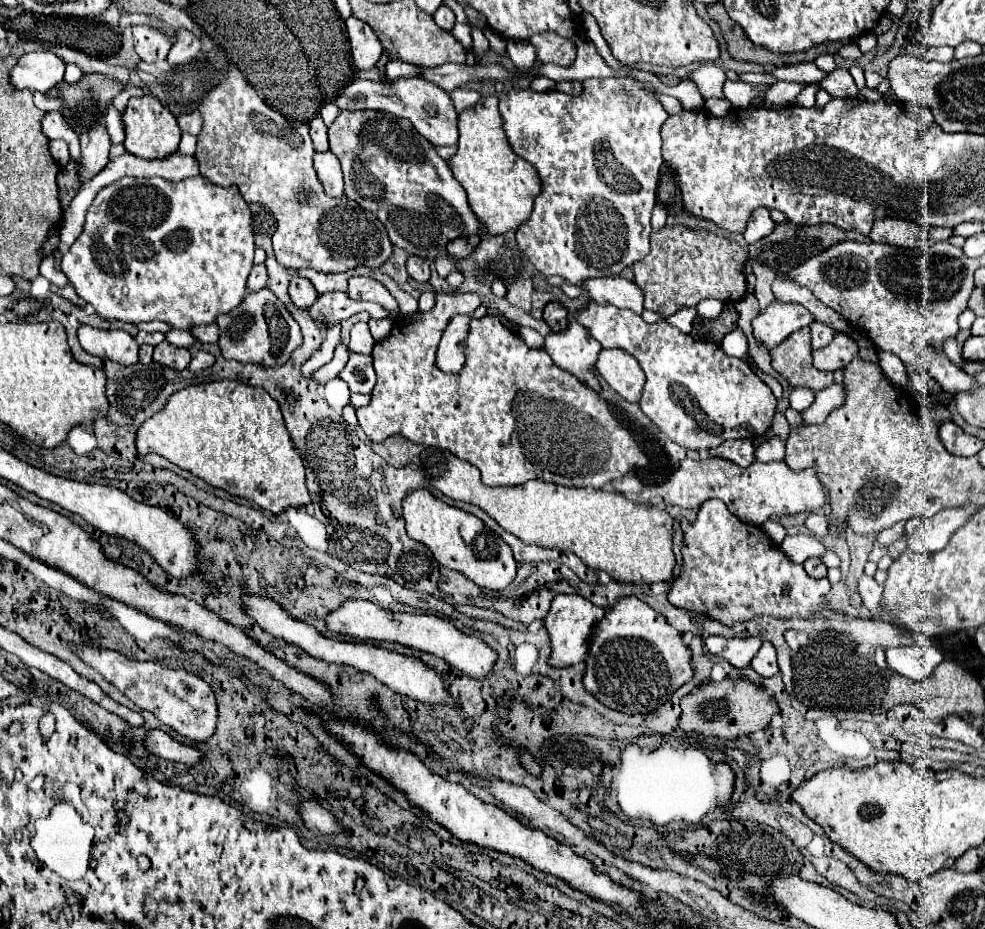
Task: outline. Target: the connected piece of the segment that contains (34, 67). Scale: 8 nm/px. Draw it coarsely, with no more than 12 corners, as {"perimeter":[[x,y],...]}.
{"perimeter":[[50,50],[20,56],[14,88],[48,92],[66,64]]}

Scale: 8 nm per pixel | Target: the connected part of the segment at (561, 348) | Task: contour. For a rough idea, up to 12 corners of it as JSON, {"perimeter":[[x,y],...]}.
{"perimeter":[[576,320],[544,338],[554,364],[600,392],[600,342]]}

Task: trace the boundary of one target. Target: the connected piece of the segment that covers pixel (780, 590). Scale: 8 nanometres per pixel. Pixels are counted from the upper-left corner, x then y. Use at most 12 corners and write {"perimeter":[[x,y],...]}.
{"perimeter":[[724,502],[682,520],[670,604],[724,624],[822,616],[812,578]]}

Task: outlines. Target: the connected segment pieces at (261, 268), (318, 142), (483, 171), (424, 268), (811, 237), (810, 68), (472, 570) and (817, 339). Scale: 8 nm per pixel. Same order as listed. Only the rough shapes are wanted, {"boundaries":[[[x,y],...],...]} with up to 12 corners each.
{"boundaries":[[[264,264],[252,268],[248,290],[256,292],[268,284],[268,270]],[[320,116],[310,122],[316,152],[328,150],[328,128]],[[496,96],[458,116],[454,178],[488,234],[516,232],[540,194],[508,148]],[[408,256],[406,270],[416,282],[430,280],[424,258]],[[776,224],[750,262],[789,272],[836,242],[870,242],[834,224]],[[812,62],[780,66],[770,72],[776,80],[818,82],[826,72]],[[426,488],[402,500],[408,536],[478,586],[514,580],[510,546]],[[814,320],[812,348],[828,346],[834,338],[834,328]]]}

